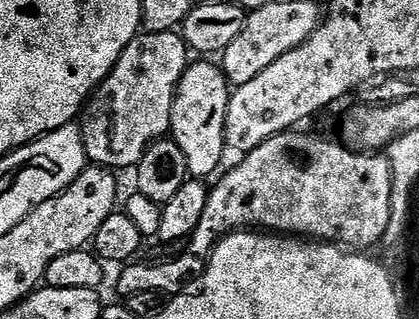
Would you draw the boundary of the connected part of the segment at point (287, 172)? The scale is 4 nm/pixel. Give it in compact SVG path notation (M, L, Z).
M315 139L311 143L311 147L307 147L303 151L303 159L255 159L259 157L243 157L239 164L232 171L224 170L222 172L223 180L216 187L212 186L207 193L205 201L205 209L201 213L201 221L197 221L197 229L193 229L189 242L186 244L187 252L180 259L167 259L164 263L155 263L150 267L147 263L139 263L140 261L132 261L122 268L123 271L116 281L115 287L120 291L123 297L132 295L133 293L161 293L165 297L174 297L182 295L196 282L198 276L202 275L204 266L208 259L211 258L211 251L215 248L219 240L224 239L226 235L232 235L235 231L244 229L266 229L271 233L286 233L291 237L306 237L311 241L334 241L336 244L342 245L347 249L371 249L374 243L383 243L387 226L389 225L389 217L391 216L391 198L393 197L393 173L391 172L391 161L386 154L368 153L365 151L354 150L342 142L334 143L331 139Z

